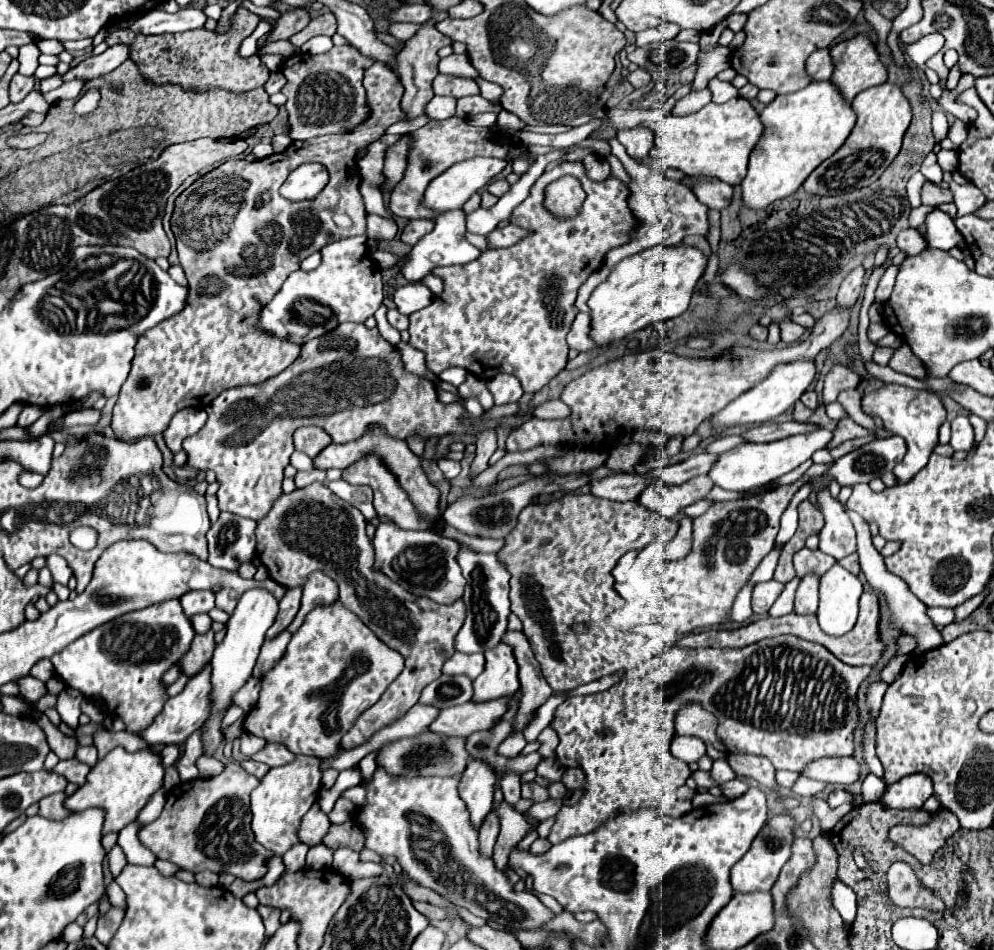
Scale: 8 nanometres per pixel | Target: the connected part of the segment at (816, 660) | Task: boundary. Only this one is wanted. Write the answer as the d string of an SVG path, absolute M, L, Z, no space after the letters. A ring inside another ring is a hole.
M776 636L776 638L766 638L766 640L760 640L752 646L746 646L746 648L700 648L700 650L694 650L694 648L674 648L674 652L668 652L664 654L662 658L652 658L648 660L646 664L626 672L626 676L614 684L612 688L604 690L604 692L596 692L596 694L588 694L588 696L570 696L568 700L564 700L556 712L554 712L554 720L550 722L550 728L554 728L558 732L558 738L560 738L560 744L558 744L558 762L566 768L576 768L580 766L584 772L586 772L586 794L584 798L574 804L574 806L562 806L560 812L556 814L556 824L552 826L550 834L548 834L548 840L552 844L558 844L562 840L566 840L568 836L578 836L578 834L588 834L592 832L596 826L600 826L604 820L608 820L610 816L614 816L618 810L636 810L636 808L656 808L660 806L662 798L672 798L676 788L682 786L688 776L690 776L690 768L686 766L686 762L680 762L678 758L674 758L670 754L670 740L674 736L674 714L676 710L688 702L688 700L698 700L704 704L704 708L708 712L712 712L716 718L718 718L718 727L716 734L718 740L726 746L728 754L754 754L754 756L764 756L768 758L774 768L780 768L780 770L794 770L794 772L800 772L804 768L804 764L808 764L810 760L818 760L818 758L826 758L826 756L850 756L856 748L854 740L852 740L852 730L858 722L858 708L856 708L856 690L860 686L860 682L870 674L870 666L850 666L850 664L844 664L840 662L830 650L826 650L824 646L820 644L814 644L814 642L806 642L802 638L796 638L796 636ZM746 660L748 660L748 682L744 682L744 670L746 670Z

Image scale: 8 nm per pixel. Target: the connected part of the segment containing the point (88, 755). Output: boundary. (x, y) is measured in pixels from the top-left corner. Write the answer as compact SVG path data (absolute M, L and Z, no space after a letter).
M86 746L86 748L78 748L76 750L76 758L88 766L96 766L98 762L98 752L94 746Z

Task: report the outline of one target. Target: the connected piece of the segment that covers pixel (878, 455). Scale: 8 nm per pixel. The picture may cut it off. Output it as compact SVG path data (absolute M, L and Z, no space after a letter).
M900 436L872 440L850 454L836 460L834 468L828 470L840 486L854 486L860 480L880 478L884 472L892 472L894 466L904 458L906 442Z

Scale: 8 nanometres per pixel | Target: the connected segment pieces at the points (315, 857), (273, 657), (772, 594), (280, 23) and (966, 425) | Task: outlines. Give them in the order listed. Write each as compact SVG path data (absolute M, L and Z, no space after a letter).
M316 844L310 848L308 856L306 856L306 864L308 868L314 868L314 870L322 870L322 868L330 868L332 866L332 856L334 856L334 850L324 846L324 844Z
M282 632L280 636L272 638L272 640L266 640L262 650L260 650L260 656L258 656L258 662L254 666L254 676L262 678L270 668L274 668L274 664L284 656L284 650L290 642L290 632Z
M776 580L756 584L754 590L752 590L752 610L754 610L754 614L766 614L770 610L770 606L776 602L776 598L780 596L782 590L784 590L784 584L776 582Z
M294 8L294 10L284 12L284 14L276 20L276 26L274 26L274 30L270 32L266 44L276 42L276 40L290 40L290 38L292 38L296 32L300 32L308 22L310 22L310 12L304 10L304 8Z
M956 416L952 420L952 438L950 438L950 446L956 452L968 452L974 444L974 430L972 424L968 422L966 416Z

